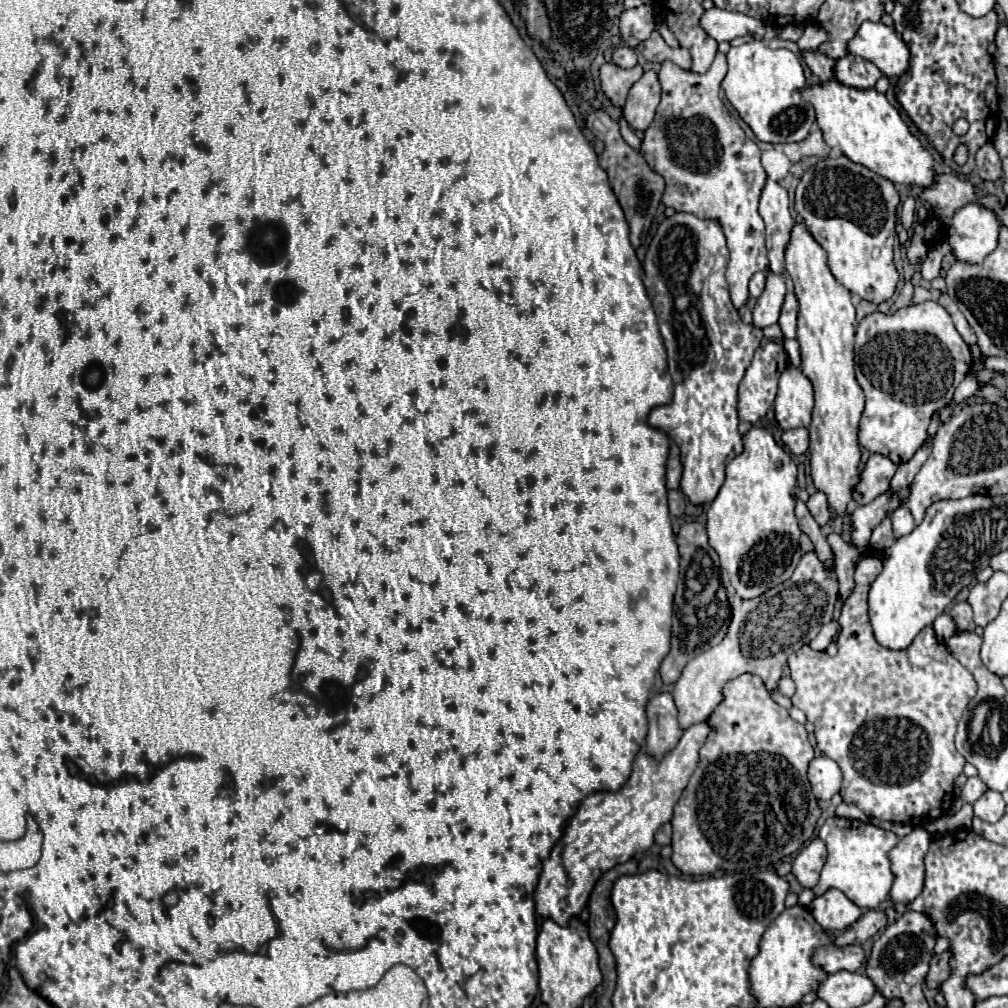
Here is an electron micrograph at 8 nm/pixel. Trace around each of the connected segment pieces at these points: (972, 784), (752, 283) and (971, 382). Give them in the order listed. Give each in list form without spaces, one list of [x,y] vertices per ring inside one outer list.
[[[974,776],[974,778],[968,778],[968,782],[964,784],[964,788],[962,788],[962,792],[960,792],[960,798],[962,798],[964,802],[972,804],[972,802],[976,802],[984,792],[986,792],[986,784],[984,784],[978,776]]]
[[[756,272],[749,281],[749,295],[752,298],[757,299],[764,290],[764,284],[766,284],[766,274],[764,272]]]
[[[966,376],[966,378],[960,382],[960,386],[956,388],[956,392],[954,392],[954,398],[952,398],[952,404],[966,402],[968,398],[972,398],[972,396],[976,394],[976,390],[978,390],[978,384],[976,384],[976,380],[974,380],[972,376]]]

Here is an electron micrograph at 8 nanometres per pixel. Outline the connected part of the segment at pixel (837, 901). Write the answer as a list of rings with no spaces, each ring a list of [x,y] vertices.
[[[830,888],[822,896],[814,898],[810,904],[810,912],[828,932],[846,930],[862,916],[862,910],[836,888]]]

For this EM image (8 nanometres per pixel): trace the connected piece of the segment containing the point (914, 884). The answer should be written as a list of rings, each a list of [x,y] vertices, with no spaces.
[[[914,828],[888,854],[892,872],[896,876],[890,890],[890,900],[898,914],[904,914],[908,904],[924,888],[924,856],[928,852],[928,846],[930,834],[924,828]]]

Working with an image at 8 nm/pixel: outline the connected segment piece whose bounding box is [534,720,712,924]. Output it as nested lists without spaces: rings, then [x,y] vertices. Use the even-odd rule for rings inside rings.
[[[708,720],[692,724],[684,730],[678,746],[664,754],[662,760],[654,760],[650,754],[640,750],[634,760],[634,770],[620,790],[594,792],[580,804],[578,812],[570,818],[570,826],[566,824],[562,840],[552,848],[548,860],[544,860],[534,894],[536,912],[542,918],[568,924],[570,918],[582,912],[596,880],[606,870],[628,862],[638,852],[646,852],[654,844],[656,830],[670,822],[672,808],[698,766],[698,750],[706,742],[710,730],[712,726]]]

